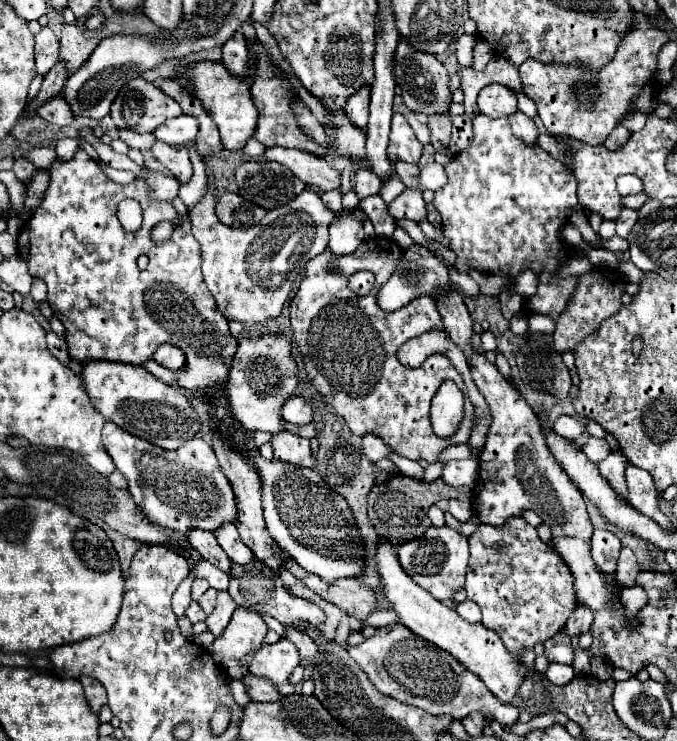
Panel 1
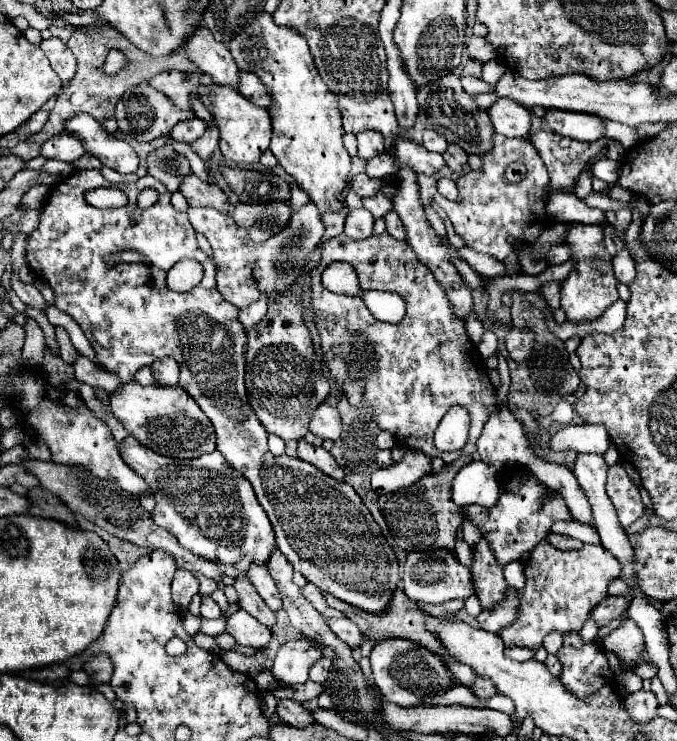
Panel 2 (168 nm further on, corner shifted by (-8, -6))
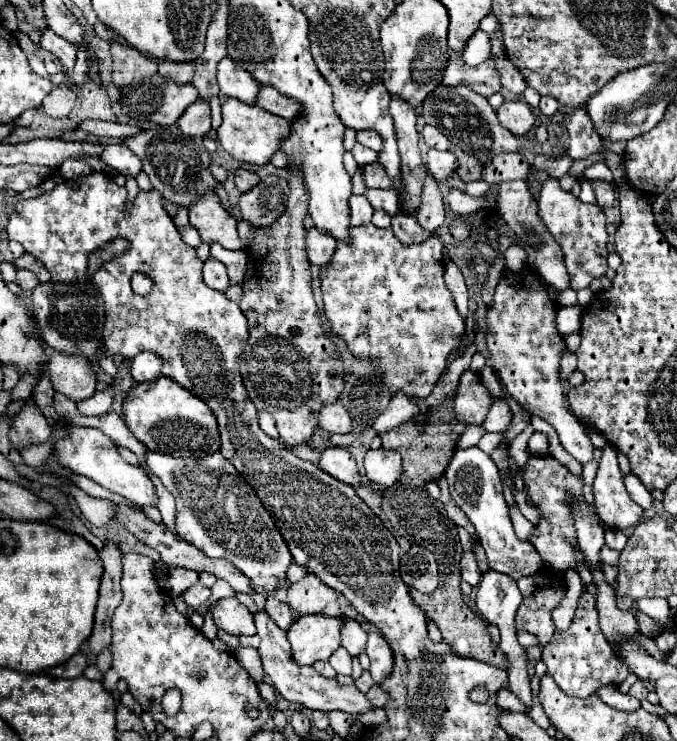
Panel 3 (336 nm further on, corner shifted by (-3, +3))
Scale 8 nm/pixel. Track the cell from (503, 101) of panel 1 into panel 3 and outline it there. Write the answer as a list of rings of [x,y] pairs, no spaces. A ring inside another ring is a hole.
[[[506,99],[496,113],[498,113],[500,123],[508,131],[512,131],[516,137],[528,135],[532,131],[532,127],[534,127],[534,115],[532,115],[530,107],[526,103],[522,103],[522,101]]]

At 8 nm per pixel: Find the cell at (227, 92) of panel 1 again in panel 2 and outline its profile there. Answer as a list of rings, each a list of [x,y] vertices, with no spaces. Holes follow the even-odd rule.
[[[223,84],[199,86],[197,100],[213,114],[213,118],[217,122],[217,128],[221,134],[219,150],[223,152],[225,160],[235,162],[235,164],[259,162],[259,156],[269,148],[269,138],[271,138],[269,112],[265,108],[259,108],[253,102],[249,102],[233,86],[223,86]]]

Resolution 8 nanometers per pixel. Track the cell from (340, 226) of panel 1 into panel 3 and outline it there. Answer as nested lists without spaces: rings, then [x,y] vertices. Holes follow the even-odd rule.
[[[352,195],[350,197],[350,215],[352,215],[352,227],[358,227],[358,225],[366,225],[370,223],[372,219],[372,205],[368,203],[366,197],[358,197],[358,195]]]

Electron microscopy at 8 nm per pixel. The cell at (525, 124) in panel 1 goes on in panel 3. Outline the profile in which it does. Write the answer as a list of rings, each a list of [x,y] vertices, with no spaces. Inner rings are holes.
[[[548,179],[542,185],[542,193],[538,197],[538,213],[564,251],[564,261],[570,273],[570,287],[574,291],[584,289],[590,285],[592,279],[606,275],[606,269],[608,269],[606,237],[608,235],[606,235],[606,219],[600,205],[588,207],[586,203],[578,201],[572,193],[562,191],[558,185],[558,179]]]

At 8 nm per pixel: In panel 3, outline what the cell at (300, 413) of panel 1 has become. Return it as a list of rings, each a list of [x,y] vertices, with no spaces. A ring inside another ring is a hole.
[[[342,403],[336,405],[324,405],[320,411],[320,427],[328,433],[340,433],[346,435],[352,431],[352,419],[350,413],[342,407]]]

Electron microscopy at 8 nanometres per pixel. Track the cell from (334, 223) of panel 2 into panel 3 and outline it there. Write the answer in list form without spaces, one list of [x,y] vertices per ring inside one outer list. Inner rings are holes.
[[[306,229],[306,241],[308,241],[308,259],[312,265],[326,267],[332,261],[332,255],[336,251],[336,241],[328,237],[326,233],[320,233],[318,229]]]

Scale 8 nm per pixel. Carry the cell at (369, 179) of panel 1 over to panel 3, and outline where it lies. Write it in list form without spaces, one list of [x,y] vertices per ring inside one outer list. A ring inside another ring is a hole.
[[[368,189],[366,197],[374,209],[382,209],[388,215],[398,213],[398,195],[394,189]]]

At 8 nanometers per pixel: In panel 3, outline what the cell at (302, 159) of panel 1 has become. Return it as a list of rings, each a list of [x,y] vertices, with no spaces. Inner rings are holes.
[[[370,163],[364,167],[364,181],[368,187],[378,187],[378,189],[392,187],[392,179],[386,175],[386,169],[380,163]]]

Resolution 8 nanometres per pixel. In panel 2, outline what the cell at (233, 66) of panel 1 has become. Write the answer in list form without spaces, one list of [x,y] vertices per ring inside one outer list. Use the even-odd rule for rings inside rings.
[[[239,72],[239,84],[237,84],[237,90],[249,98],[255,106],[261,106],[261,108],[269,108],[269,96],[265,94],[265,86],[261,82],[257,82],[257,76],[251,74],[251,72]]]

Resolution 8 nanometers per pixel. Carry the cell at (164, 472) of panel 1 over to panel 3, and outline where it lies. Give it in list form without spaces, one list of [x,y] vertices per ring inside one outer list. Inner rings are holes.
[[[146,453],[146,467],[156,475],[176,499],[176,529],[178,535],[202,549],[208,557],[226,559],[236,565],[256,589],[276,593],[280,581],[286,581],[292,553],[282,539],[270,513],[264,509],[254,489],[236,473],[234,465],[224,455],[212,453],[202,459],[178,459],[160,453]]]

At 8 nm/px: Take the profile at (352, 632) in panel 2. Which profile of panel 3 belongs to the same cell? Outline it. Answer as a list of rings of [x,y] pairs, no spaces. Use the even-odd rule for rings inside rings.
[[[346,619],[342,629],[342,647],[352,655],[358,657],[366,647],[366,631],[360,627],[360,623]]]

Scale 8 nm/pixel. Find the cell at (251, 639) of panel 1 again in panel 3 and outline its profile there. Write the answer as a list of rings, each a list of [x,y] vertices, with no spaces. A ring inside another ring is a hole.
[[[226,597],[214,603],[212,619],[218,629],[230,635],[254,635],[256,633],[252,613],[236,597]]]

